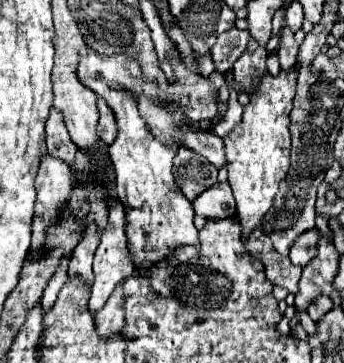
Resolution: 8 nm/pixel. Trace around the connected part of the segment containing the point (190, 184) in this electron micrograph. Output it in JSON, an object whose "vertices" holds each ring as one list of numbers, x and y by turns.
{"vertices":[[181,147,177,151,173,175,179,189,189,201,195,201,197,195,217,183,217,167,213,167,213,163,207,163,207,159,203,159,203,155,187,147]]}

